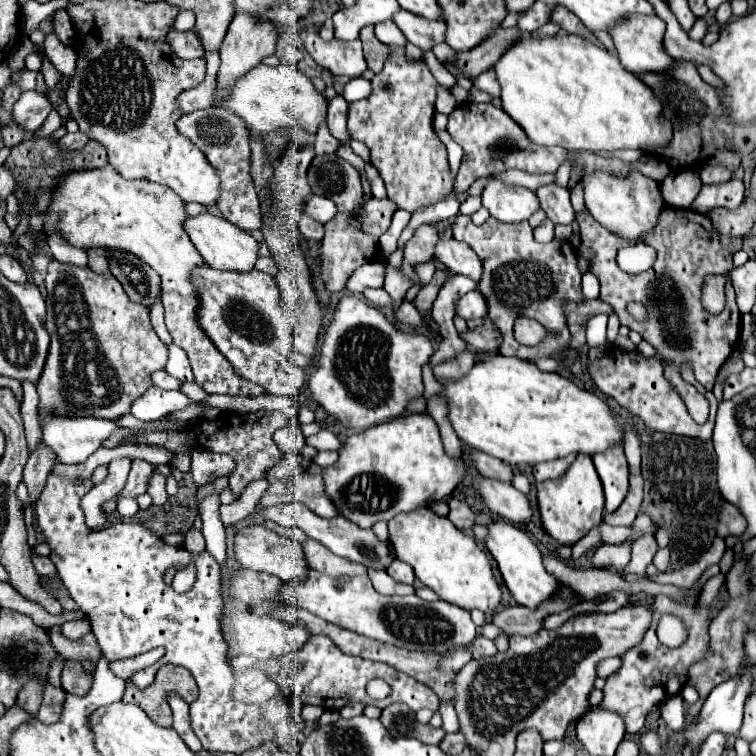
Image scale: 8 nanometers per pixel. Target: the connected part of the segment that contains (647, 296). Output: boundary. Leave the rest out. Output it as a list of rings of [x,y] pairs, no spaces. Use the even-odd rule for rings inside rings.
[[[665,206],[661,210],[661,220],[655,226],[653,232],[649,232],[643,242],[653,246],[657,252],[657,260],[653,266],[639,274],[627,274],[617,266],[617,250],[623,246],[631,246],[635,242],[623,240],[615,234],[611,234],[605,226],[601,226],[587,210],[577,214],[577,222],[581,228],[581,242],[593,250],[591,256],[591,272],[601,282],[601,300],[607,302],[617,314],[623,326],[629,326],[631,330],[639,332],[643,340],[655,346],[657,354],[671,362],[671,366],[665,368],[667,374],[679,374],[675,372],[677,366],[685,360],[693,362],[695,378],[699,384],[703,384],[707,390],[713,388],[717,372],[721,364],[729,358],[733,352],[739,330],[741,330],[741,314],[735,304],[735,292],[731,282],[727,282],[727,306],[719,316],[709,314],[701,306],[701,286],[705,282],[707,274],[723,274],[729,276],[729,270],[733,268],[731,256],[733,252],[723,248],[719,240],[719,232],[715,232],[715,226],[705,214],[693,212],[693,210],[681,210],[673,206]],[[639,300],[649,308],[647,322],[637,322],[629,316],[625,310],[627,302]]]

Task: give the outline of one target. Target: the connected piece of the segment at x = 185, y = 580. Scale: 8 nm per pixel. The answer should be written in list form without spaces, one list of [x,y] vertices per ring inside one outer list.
[[[189,566],[189,568],[179,570],[175,574],[175,578],[173,578],[173,590],[175,592],[187,592],[187,590],[191,590],[193,582],[195,582],[195,568]]]

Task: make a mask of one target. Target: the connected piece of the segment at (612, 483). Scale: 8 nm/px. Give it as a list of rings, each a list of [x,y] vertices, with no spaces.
[[[611,448],[593,456],[597,474],[605,490],[605,512],[615,512],[629,488],[629,470],[623,448]]]

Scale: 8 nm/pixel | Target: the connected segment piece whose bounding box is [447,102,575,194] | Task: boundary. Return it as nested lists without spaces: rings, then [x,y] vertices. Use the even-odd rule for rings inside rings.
[[[473,102],[459,104],[449,114],[447,132],[469,156],[469,162],[463,162],[463,166],[459,168],[457,178],[455,178],[453,192],[457,192],[457,194],[465,194],[469,190],[469,186],[481,176],[499,174],[499,172],[505,172],[511,168],[517,168],[517,170],[523,170],[529,174],[555,174],[557,168],[565,160],[573,160],[573,156],[575,156],[567,148],[559,148],[559,146],[547,148],[547,146],[533,144],[527,138],[527,134],[523,132],[523,128],[517,122],[513,122],[511,116],[507,116],[507,112],[503,112],[501,108],[495,108],[493,104],[473,104]]]

